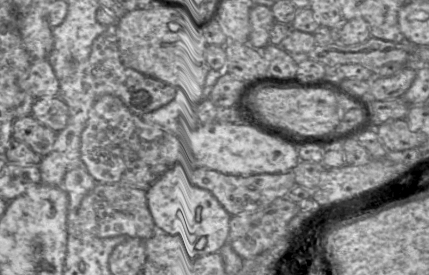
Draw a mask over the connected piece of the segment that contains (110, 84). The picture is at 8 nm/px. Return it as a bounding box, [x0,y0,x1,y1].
[84,24,177,116]

